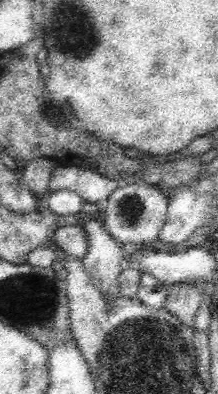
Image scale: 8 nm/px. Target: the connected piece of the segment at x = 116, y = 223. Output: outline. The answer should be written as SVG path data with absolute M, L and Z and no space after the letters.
M128 184L126 187L117 187L107 200L108 207L101 216L106 231L121 245L135 243L142 246L152 239L157 239L158 233L164 225L170 199L165 193L156 190L150 184Z

